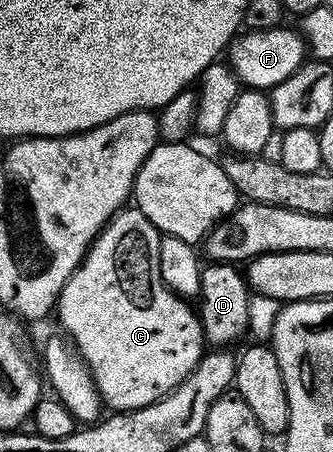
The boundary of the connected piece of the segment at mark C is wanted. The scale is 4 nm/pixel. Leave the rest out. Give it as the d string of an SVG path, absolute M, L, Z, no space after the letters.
M124 209L118 211L115 216L107 222L107 226L100 231L99 236L87 251L87 256L80 263L79 268L69 277L69 281L64 285L63 292L59 294L57 304L57 316L59 315L59 323L67 330L66 338L73 344L74 350L78 357L82 359L84 365L87 366L91 374L92 381L99 391L102 402L106 404L112 412L132 411L133 409L141 409L145 405L155 403L164 395L174 391L175 387L185 381L185 377L189 377L189 373L193 373L193 369L203 360L205 354L205 340L203 338L203 326L199 320L196 308L192 306L188 300L180 297L171 288L163 284L161 277L161 269L159 268L159 240L161 238L160 231L155 228L149 221L149 217L145 217L145 213L141 213L138 209Z

